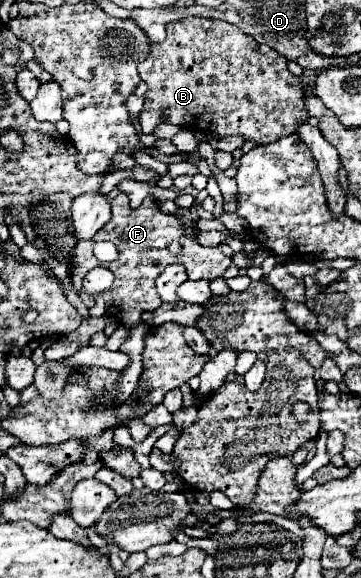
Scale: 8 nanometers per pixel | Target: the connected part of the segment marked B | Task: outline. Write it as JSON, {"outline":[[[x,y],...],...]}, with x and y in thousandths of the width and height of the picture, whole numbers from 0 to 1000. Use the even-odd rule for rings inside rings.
{"outline":[[[512,29],[463,43],[463,67],[440,78],[418,74],[407,106],[385,109],[385,133],[413,147],[391,192],[391,227],[418,234],[440,213],[485,213],[535,227],[584,227],[612,237],[668,234],[679,240],[740,251],[773,237],[817,230],[828,209],[850,206],[839,185],[834,137],[806,130],[795,102],[740,78],[717,78],[701,64],[668,57],[657,43],[607,33]]]}

